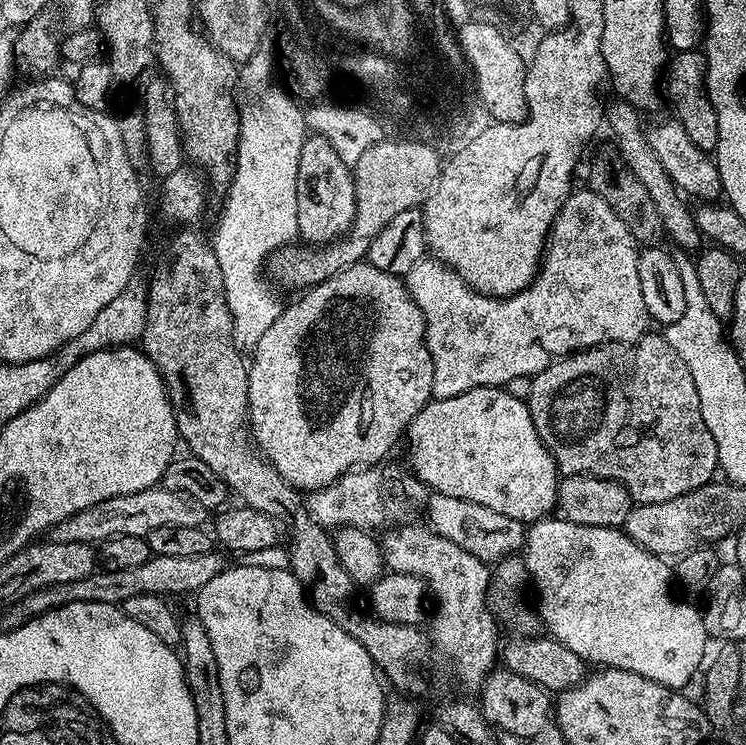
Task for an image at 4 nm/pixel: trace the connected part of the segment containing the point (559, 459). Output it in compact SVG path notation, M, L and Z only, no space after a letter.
M645 334L632 344L600 344L596 348L583 348L580 352L571 352L569 356L553 360L550 366L546 366L546 370L531 377L532 385L526 401L530 418L534 422L534 430L538 430L538 438L542 438L548 453L554 458L556 471L561 477L597 476L603 480L617 480L636 504L657 504L670 498L678 498L687 492L697 492L704 485L713 483L715 476L712 475L717 475L720 463L718 446L710 430L706 430L706 422L702 422L698 389L694 386L690 369L686 367L686 362L682 362L682 358L678 358L674 346L670 346L670 342L666 342L663 335L652 335Z

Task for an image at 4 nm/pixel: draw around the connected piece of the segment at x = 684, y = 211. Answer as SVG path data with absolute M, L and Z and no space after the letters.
M617 99L616 104L607 105L606 108L606 128L612 131L612 136L616 139L616 144L620 147L620 156L624 159L623 167L634 174L634 178L642 185L646 186L647 193L651 195L651 200L658 206L658 213L662 218L664 235L670 241L676 243L675 247L680 250L699 249L702 244L700 228L696 225L696 217L693 209L688 209L689 201L685 199L675 182L666 174L662 168L662 162L658 162L654 150L650 150L648 136L645 127L641 124L641 113L633 104L627 104L625 100Z

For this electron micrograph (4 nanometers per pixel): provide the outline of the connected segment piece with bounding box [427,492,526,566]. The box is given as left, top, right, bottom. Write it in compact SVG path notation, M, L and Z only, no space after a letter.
M432 492L429 497L427 523L432 531L454 542L454 546L466 550L466 554L474 554L474 558L478 558L483 564L492 566L524 548L526 525L522 522L506 518L506 514L490 510L490 506L478 506L469 500L443 496L440 492Z

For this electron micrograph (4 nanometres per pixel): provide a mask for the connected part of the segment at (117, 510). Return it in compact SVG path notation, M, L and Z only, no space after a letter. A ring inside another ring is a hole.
M162 486L138 490L134 494L122 494L114 498L106 498L106 502L98 502L86 510L67 516L50 529L51 539L58 542L82 542L99 545L115 536L147 537L150 530L157 526L194 526L201 527L205 522L206 510L198 502L188 496L166 490Z

